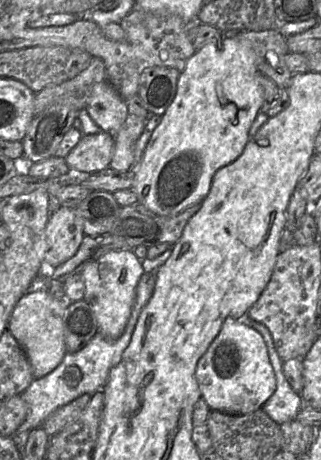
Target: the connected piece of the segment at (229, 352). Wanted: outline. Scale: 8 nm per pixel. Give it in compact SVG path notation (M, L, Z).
M227 317L217 337L199 359L195 377L201 398L211 410L245 415L261 409L276 390L276 379L267 345L251 326Z

